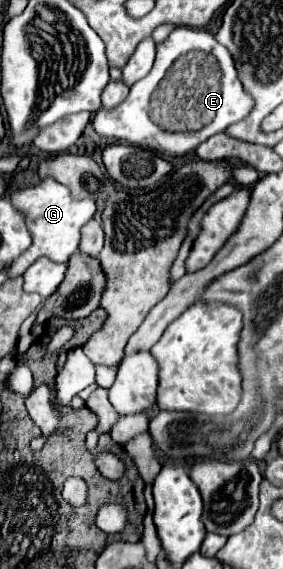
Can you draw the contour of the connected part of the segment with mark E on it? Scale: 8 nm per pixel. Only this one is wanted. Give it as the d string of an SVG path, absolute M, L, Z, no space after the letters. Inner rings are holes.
M175 28L161 44L157 44L155 62L153 70L131 86L129 96L119 106L95 112L91 126L99 136L125 140L133 146L155 148L169 156L183 156L195 150L209 136L243 120L255 106L255 98L243 88L237 76L231 52L203 28ZM167 70L169 76L165 76Z

